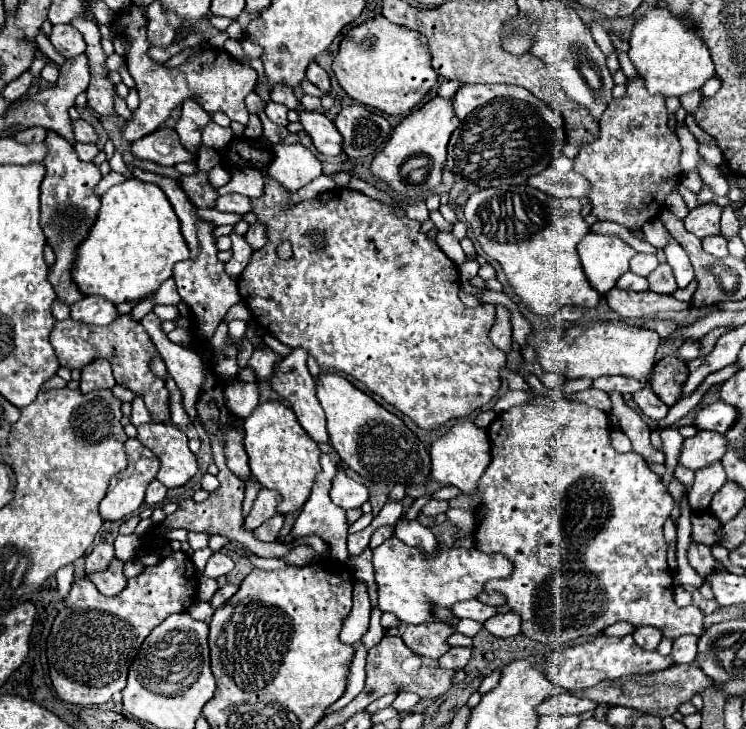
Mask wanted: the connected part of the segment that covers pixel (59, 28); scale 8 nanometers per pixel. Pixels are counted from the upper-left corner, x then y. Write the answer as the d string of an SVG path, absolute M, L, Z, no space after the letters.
M71 24L53 26L53 34L49 36L49 40L65 58L75 58L85 52L83 34L77 28L71 28Z

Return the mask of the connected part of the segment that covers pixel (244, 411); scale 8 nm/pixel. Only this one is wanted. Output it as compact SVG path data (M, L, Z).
M233 380L227 384L225 396L227 396L227 408L239 418L247 418L259 404L257 384L237 384L237 380Z

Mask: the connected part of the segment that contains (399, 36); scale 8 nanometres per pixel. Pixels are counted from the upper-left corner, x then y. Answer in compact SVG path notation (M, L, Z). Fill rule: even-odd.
M383 16L371 18L347 32L331 70L341 88L353 100L373 106L389 116L411 114L437 84L437 74L431 66L431 52L423 34L397 26Z

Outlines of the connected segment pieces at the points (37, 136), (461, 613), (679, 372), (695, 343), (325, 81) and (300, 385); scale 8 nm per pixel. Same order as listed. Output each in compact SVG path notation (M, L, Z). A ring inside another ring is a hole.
M33 126L33 128L27 128L23 132L17 132L15 138L23 144L29 144L29 142L43 142L45 134L47 134L47 130L43 130L41 126Z
M467 600L467 602L457 602L453 606L453 614L459 616L459 618L471 618L471 620L477 620L477 622L485 622L491 616L497 614L497 608L487 606L479 600Z
M665 358L653 370L651 388L667 406L673 406L681 398L681 390L687 378L689 368L685 362L679 358Z
M687 340L687 342L679 348L679 356L681 356L681 358L687 358L687 360L699 356L699 340Z
M311 62L311 64L307 66L307 80L311 80L311 82L313 82L317 88L321 88L323 92L329 92L329 88L331 88L327 72L325 72L317 62Z
M293 348L291 354L287 358L283 358L277 366L275 376L271 378L271 386L273 390L277 390L283 398L287 398L291 402L291 408L299 420L299 424L303 426L303 430L319 444L329 444L329 434L327 434L327 426L325 426L325 412L315 396L315 382L305 366L307 362L307 352L303 348Z

